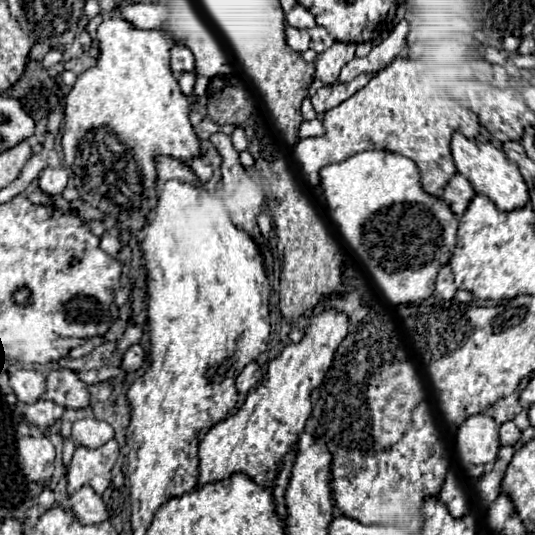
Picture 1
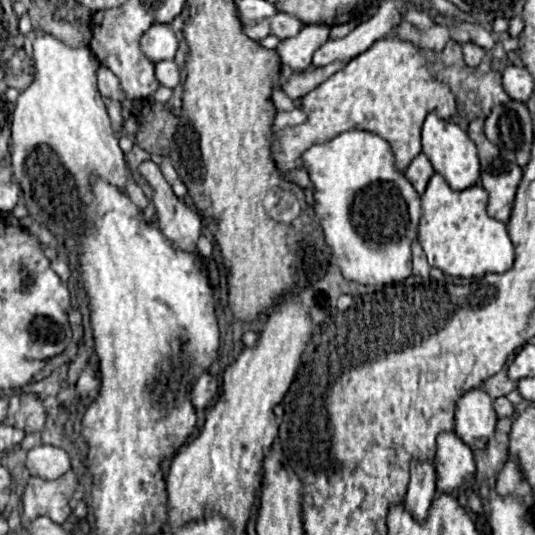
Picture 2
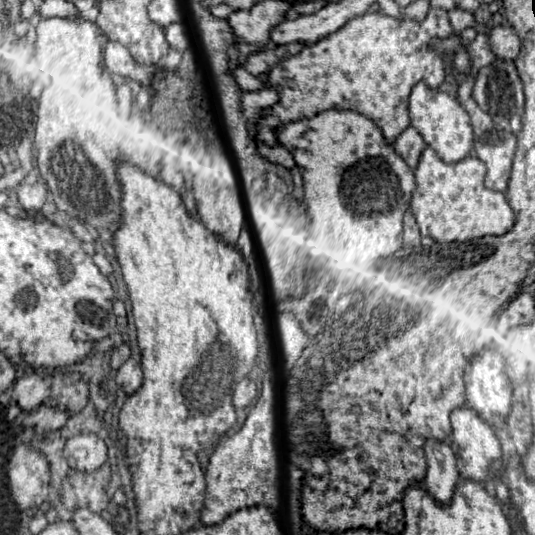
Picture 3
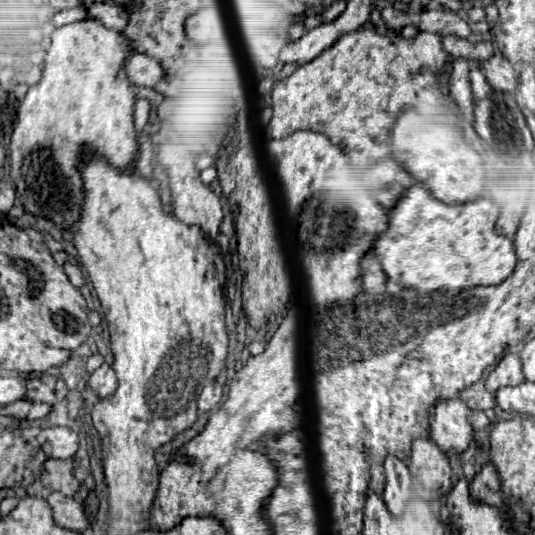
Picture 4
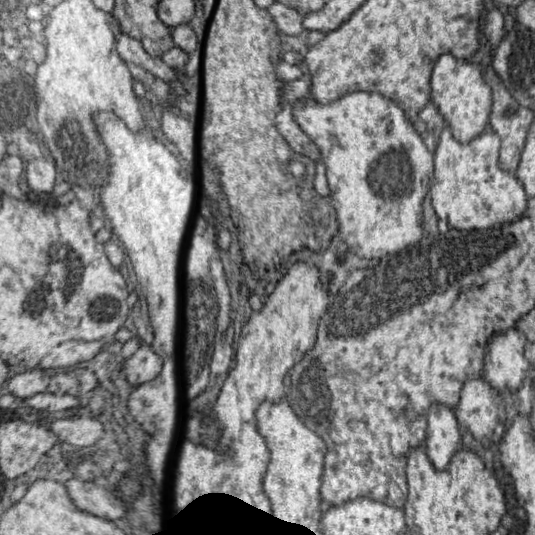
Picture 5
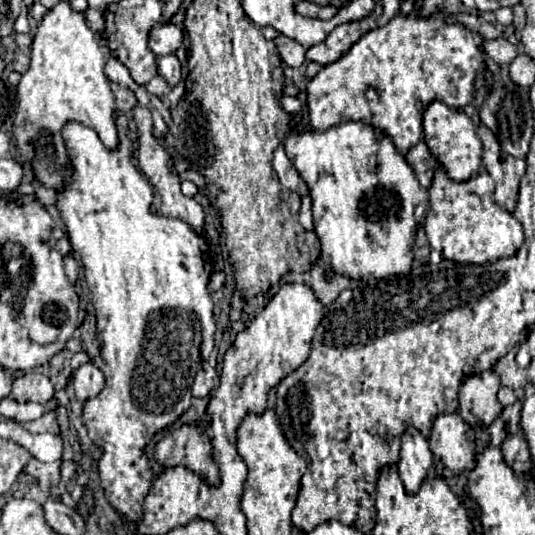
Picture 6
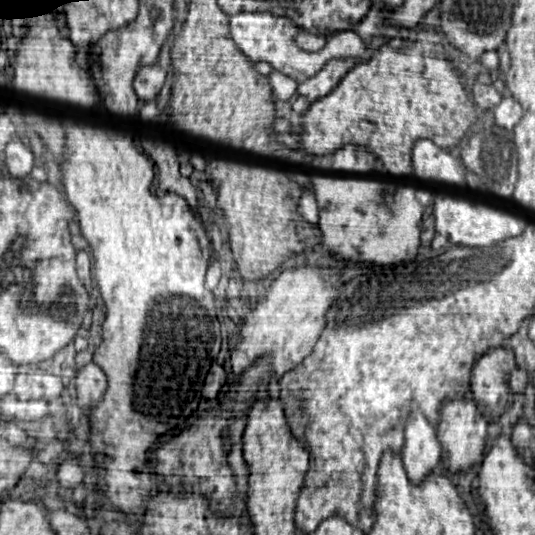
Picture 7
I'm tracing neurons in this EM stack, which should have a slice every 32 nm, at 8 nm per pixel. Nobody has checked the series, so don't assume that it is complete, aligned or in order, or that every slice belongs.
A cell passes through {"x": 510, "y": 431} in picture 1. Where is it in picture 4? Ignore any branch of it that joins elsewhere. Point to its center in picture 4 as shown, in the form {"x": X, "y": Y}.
{"x": 478, "y": 419}

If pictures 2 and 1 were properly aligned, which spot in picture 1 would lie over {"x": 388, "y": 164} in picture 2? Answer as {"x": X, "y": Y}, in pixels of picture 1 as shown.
{"x": 416, "y": 185}

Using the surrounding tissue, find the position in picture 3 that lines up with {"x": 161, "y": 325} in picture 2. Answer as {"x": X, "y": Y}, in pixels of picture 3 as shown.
{"x": 202, "y": 329}

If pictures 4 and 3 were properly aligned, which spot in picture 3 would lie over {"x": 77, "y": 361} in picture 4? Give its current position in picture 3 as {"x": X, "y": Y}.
{"x": 102, "y": 356}

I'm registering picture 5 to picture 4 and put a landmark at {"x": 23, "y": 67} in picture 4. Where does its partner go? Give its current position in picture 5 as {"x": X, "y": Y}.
{"x": 29, "y": 45}

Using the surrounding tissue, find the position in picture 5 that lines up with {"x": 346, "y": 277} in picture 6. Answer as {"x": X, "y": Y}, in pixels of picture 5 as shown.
{"x": 359, "y": 256}

